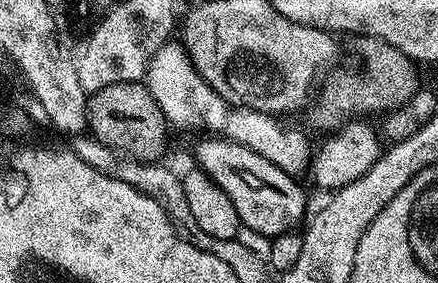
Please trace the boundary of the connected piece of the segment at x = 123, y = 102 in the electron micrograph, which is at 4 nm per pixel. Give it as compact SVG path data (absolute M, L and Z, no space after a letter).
M141 82L117 83L93 92L86 100L86 121L92 138L119 155L139 159L141 163L158 163L166 151L166 118Z

